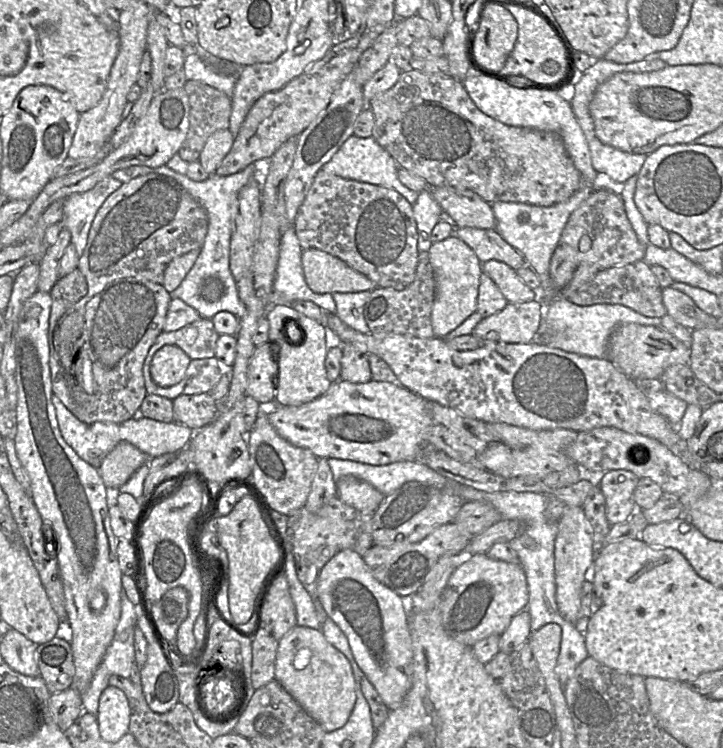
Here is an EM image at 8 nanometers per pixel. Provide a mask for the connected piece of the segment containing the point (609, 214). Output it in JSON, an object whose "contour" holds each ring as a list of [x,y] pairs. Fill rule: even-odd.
{"contour":[[[597,189],[570,215],[560,243],[575,252],[578,264],[588,262],[599,270],[634,263],[644,259],[646,247],[638,237],[626,215],[620,195],[612,190]]]}

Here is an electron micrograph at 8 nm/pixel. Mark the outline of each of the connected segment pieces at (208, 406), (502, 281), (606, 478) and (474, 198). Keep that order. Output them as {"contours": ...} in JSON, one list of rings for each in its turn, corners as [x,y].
{"contours":[[[[210,393],[179,395],[172,400],[174,422],[199,431],[217,417],[217,402]]],[[[489,260],[482,264],[482,270],[498,286],[508,302],[529,302],[538,299],[538,291],[531,289],[519,277],[516,270],[504,262]]],[[[616,469],[596,477],[606,501],[606,516],[611,525],[626,521],[637,509],[634,491],[639,477],[631,471]]],[[[449,186],[429,188],[435,201],[451,216],[456,227],[496,228],[492,205],[478,194]]]]}

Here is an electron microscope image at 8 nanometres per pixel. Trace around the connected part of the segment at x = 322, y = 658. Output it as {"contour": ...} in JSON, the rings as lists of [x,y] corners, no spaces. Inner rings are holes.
{"contour":[[[294,626],[281,639],[275,661],[275,680],[299,703],[299,705],[324,729],[332,732],[348,721],[356,701],[355,681],[348,659],[331,645],[321,630]]]}

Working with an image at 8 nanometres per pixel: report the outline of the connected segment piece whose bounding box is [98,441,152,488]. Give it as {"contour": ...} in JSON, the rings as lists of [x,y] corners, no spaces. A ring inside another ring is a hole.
{"contour":[[[121,441],[103,459],[98,472],[106,487],[119,488],[151,458],[133,444]]]}

